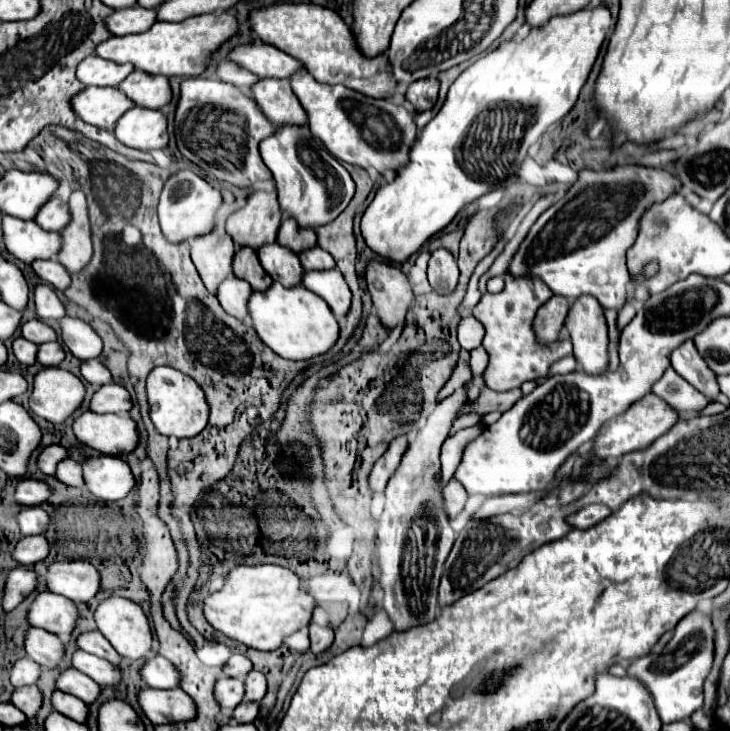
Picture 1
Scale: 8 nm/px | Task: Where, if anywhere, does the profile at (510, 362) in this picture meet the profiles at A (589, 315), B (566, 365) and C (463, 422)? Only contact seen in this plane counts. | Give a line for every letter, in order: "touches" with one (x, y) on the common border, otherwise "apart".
A: touches (571, 342)
B: touches (554, 362)
C: apart

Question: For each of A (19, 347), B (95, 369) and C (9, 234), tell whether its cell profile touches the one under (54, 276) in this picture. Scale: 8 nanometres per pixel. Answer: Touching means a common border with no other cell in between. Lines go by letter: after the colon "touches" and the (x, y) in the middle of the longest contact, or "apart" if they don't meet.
A: apart
B: apart
C: touches (42, 259)

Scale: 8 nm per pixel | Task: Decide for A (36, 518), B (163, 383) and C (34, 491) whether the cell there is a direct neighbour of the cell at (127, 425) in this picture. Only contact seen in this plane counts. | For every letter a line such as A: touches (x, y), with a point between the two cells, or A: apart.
A: apart
B: apart
C: apart

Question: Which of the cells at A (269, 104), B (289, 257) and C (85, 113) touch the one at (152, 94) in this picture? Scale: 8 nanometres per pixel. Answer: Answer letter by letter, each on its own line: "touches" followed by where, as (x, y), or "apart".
A: apart
B: apart
C: touches (126, 96)

